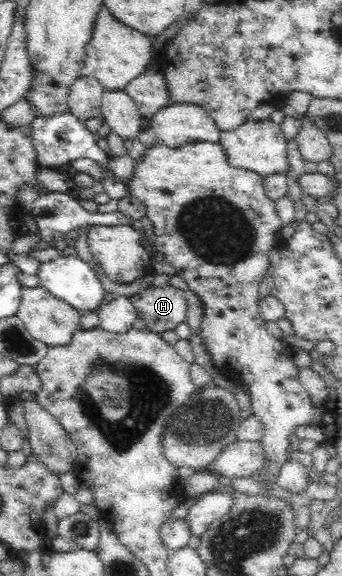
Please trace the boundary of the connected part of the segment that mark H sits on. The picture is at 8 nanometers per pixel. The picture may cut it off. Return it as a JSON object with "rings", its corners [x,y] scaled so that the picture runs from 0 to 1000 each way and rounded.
{"rings":[[[430,493],[377,516],[401,552],[418,554],[444,576],[500,575],[547,554],[547,523],[535,505],[500,493]]]}

